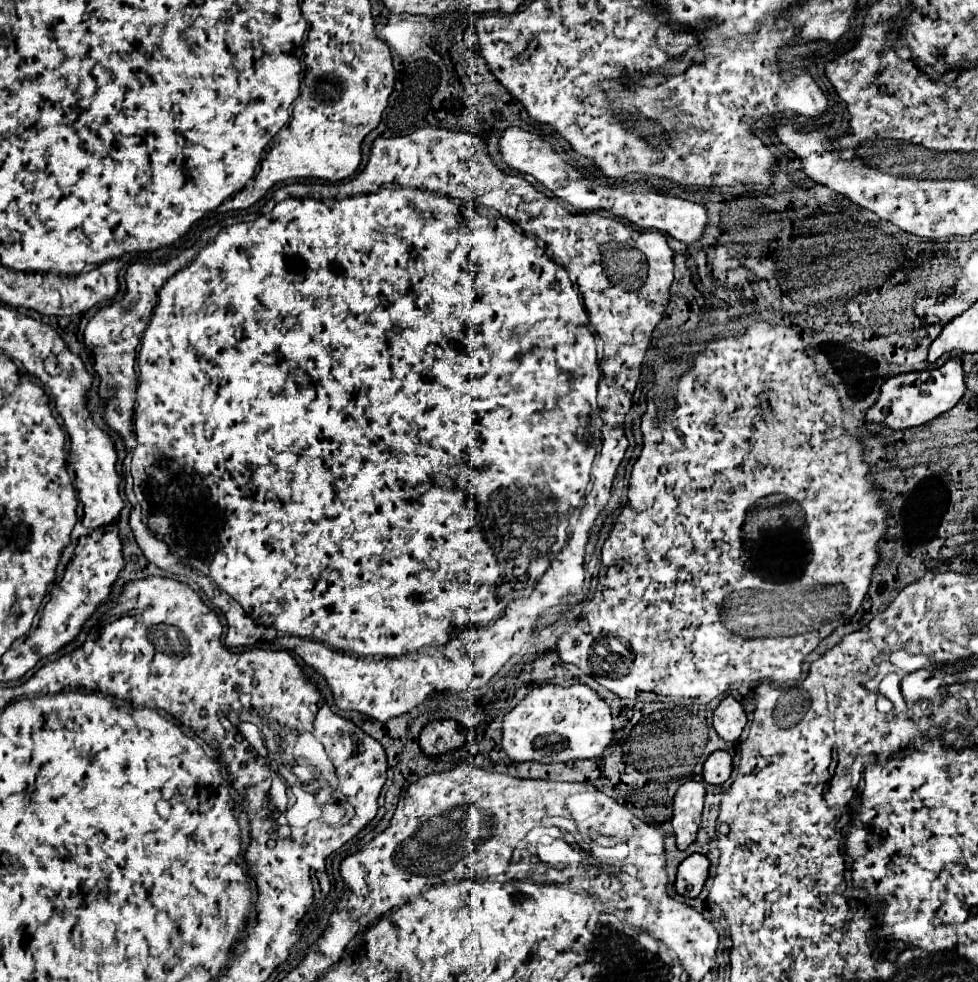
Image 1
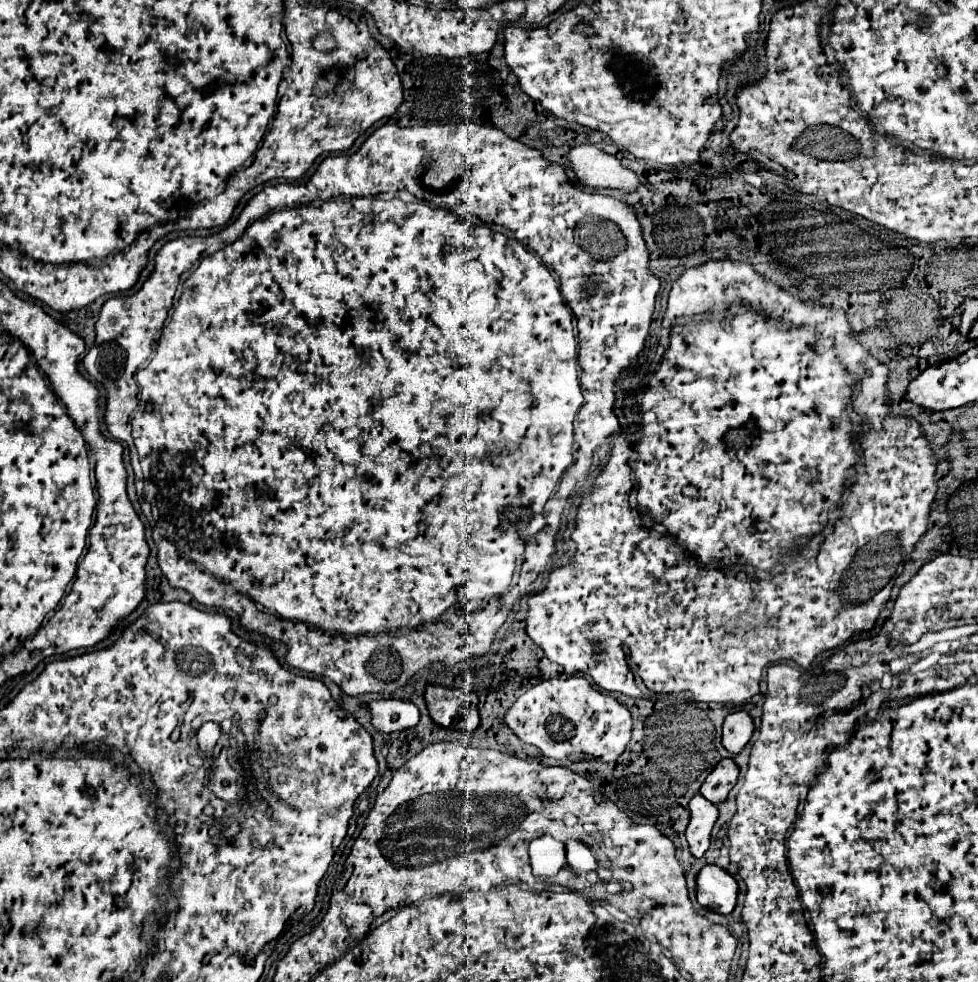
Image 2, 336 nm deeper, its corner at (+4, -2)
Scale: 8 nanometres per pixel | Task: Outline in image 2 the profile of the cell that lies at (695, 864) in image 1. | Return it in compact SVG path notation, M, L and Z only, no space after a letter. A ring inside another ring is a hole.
M706 865L698 873L696 889L698 889L698 903L706 909L728 915L736 907L738 883L728 871L716 865Z

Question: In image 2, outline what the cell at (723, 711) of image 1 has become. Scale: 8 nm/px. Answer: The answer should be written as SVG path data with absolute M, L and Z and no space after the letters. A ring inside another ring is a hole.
M736 711L730 713L724 721L724 729L722 729L722 745L726 747L728 753L736 755L740 753L746 743L750 741L754 729L752 729L752 717L746 711Z

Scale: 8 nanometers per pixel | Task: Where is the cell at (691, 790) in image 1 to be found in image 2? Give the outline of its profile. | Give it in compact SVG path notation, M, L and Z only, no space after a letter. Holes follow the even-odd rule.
M696 795L690 801L690 825L686 829L686 839L694 857L702 857L710 847L710 831L718 819L718 809L714 803Z

